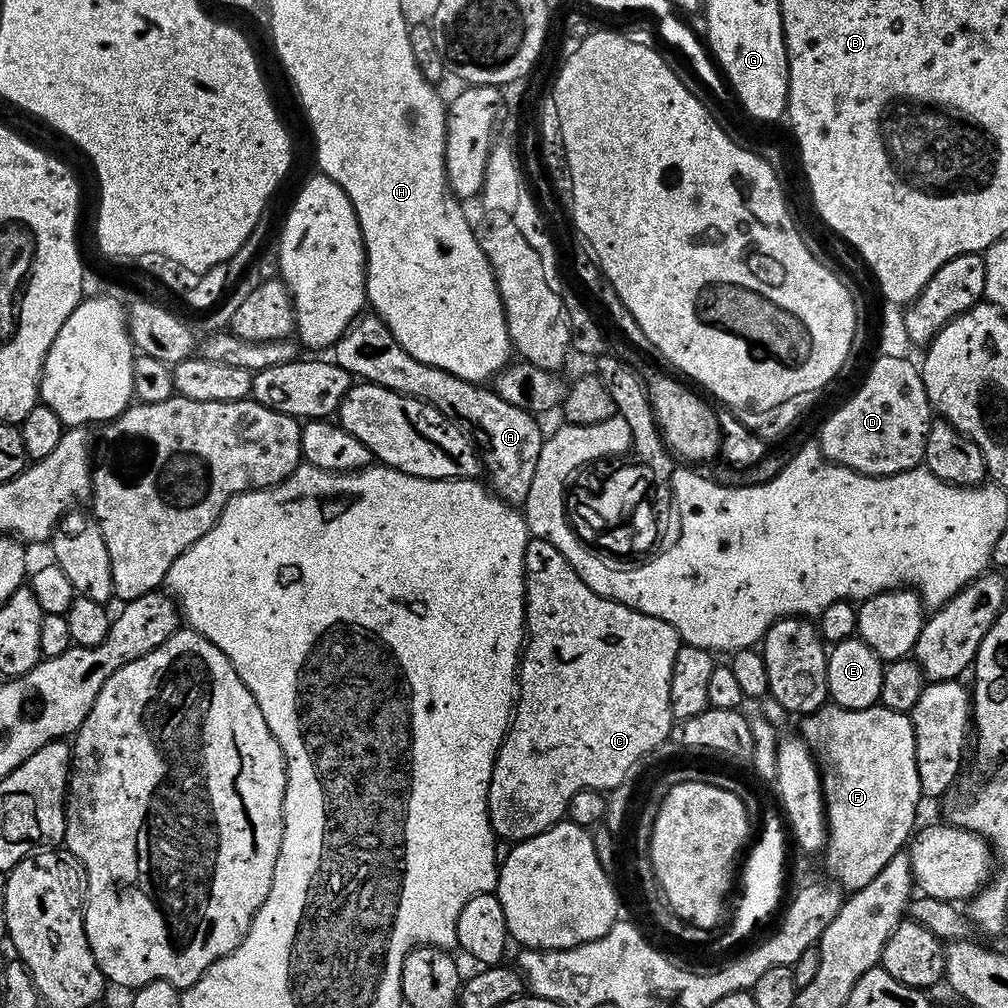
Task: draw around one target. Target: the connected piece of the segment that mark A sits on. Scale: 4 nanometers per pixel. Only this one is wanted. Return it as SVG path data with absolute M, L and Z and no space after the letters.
M353 326L336 341L334 345L334 363L342 366L342 370L352 373L353 377L361 381L377 384L383 388L389 388L400 392L403 396L413 396L419 400L425 400L430 406L434 406L447 420L453 420L459 428L469 433L478 449L478 455L483 471L492 472L492 484L490 488L509 506L523 505L524 499L530 494L530 482L534 482L534 470L538 466L538 454L542 454L542 446L546 439L546 432L540 429L541 422L535 415L517 406L504 402L495 395L491 387L481 386L471 380L463 380L438 366L430 366L426 362L418 362L411 352L397 342L389 328L377 326L377 328L359 328Z

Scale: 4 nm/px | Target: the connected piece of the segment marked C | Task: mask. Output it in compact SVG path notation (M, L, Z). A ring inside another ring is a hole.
M529 539L524 555L524 618L526 621L526 643L522 649L518 669L518 699L514 705L514 715L508 725L496 761L492 767L490 790L488 791L488 817L492 830L501 841L519 842L537 836L565 819L568 803L579 791L588 789L611 790L630 776L631 768L643 761L646 753L663 740L669 739L674 727L670 710L670 670L674 670L674 658L682 643L680 636L662 618L642 614L622 602L598 594L578 578L576 568L566 562L566 558L549 540Z

